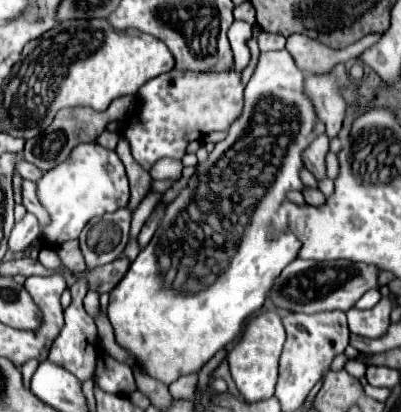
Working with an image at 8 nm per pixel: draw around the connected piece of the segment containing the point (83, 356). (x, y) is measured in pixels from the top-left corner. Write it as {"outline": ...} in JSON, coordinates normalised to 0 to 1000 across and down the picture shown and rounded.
{"outline":[[[192,680],[177,699],[177,738],[172,748],[162,748],[162,791],[147,806],[147,816],[137,820],[127,854],[122,854],[122,874],[157,888],[162,898],[172,898],[182,913],[202,917],[202,927],[237,917],[237,893],[242,893],[242,859],[247,859],[247,811],[242,811],[242,791],[237,777],[212,757],[207,748],[207,723],[217,714],[217,684],[212,680]]]}

